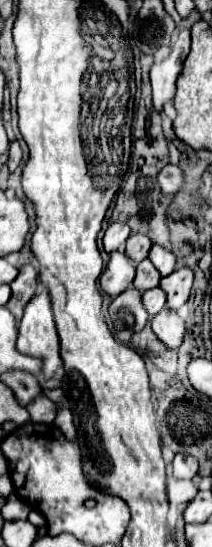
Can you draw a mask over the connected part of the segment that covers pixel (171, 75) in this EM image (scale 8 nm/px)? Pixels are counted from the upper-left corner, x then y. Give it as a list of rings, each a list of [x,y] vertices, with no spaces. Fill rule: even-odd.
[[[182,30],[176,36],[170,56],[164,62],[152,66],[150,80],[152,80],[152,90],[154,90],[154,98],[152,98],[154,110],[160,112],[162,106],[174,98],[176,80],[182,72],[182,64],[184,64],[188,52],[190,52],[190,30]]]

